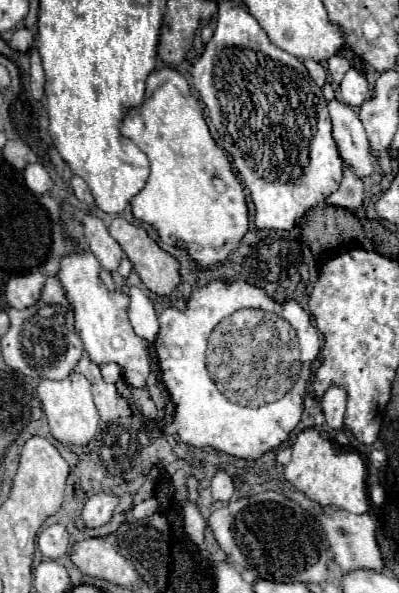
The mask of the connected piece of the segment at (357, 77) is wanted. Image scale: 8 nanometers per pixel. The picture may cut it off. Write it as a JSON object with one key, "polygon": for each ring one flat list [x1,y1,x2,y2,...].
{"polygon":[[351,68,341,82,341,100,349,106,359,106,369,96,369,82,365,74,357,68]]}

